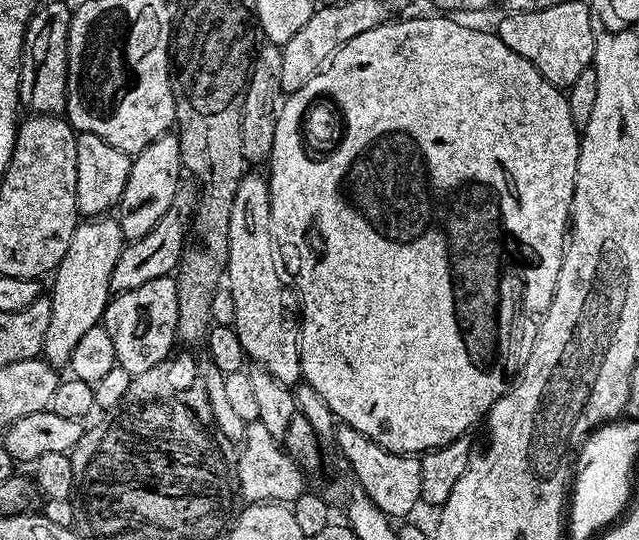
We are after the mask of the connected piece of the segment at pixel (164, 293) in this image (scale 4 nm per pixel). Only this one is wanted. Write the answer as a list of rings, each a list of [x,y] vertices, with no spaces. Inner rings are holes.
[[[175,277],[146,280],[142,288],[116,294],[104,310],[102,324],[110,332],[114,344],[116,361],[130,375],[137,375],[152,369],[165,361],[177,345],[178,292]]]

